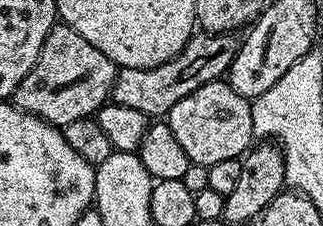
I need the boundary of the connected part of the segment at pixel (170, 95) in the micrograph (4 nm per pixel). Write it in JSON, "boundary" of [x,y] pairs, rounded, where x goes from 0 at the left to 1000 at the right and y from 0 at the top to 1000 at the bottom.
{"boundary":[[[601,142],[598,164],[542,243],[542,261],[517,261],[492,296],[433,305],[430,296],[365,301],[344,416],[347,460],[368,473],[406,473],[418,491],[443,491],[467,527],[498,527],[523,504],[529,473],[554,456],[554,438],[579,438],[591,403],[628,385],[641,367],[693,345],[709,319],[709,288],[728,261],[737,168],[721,146]]]}

